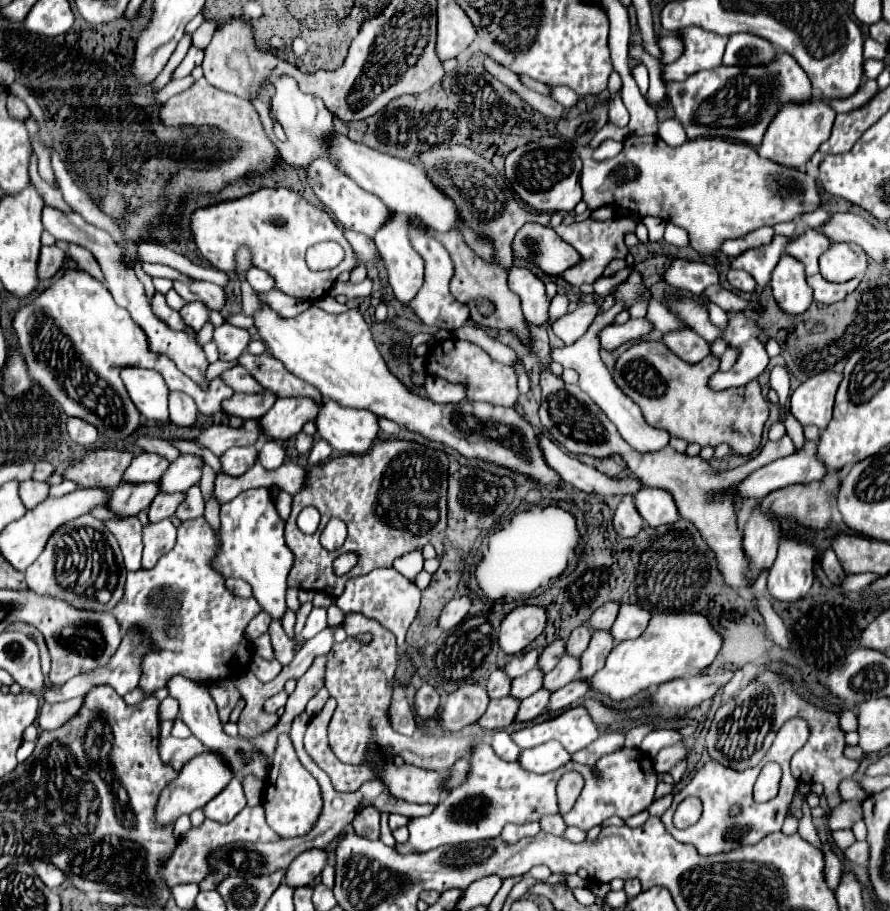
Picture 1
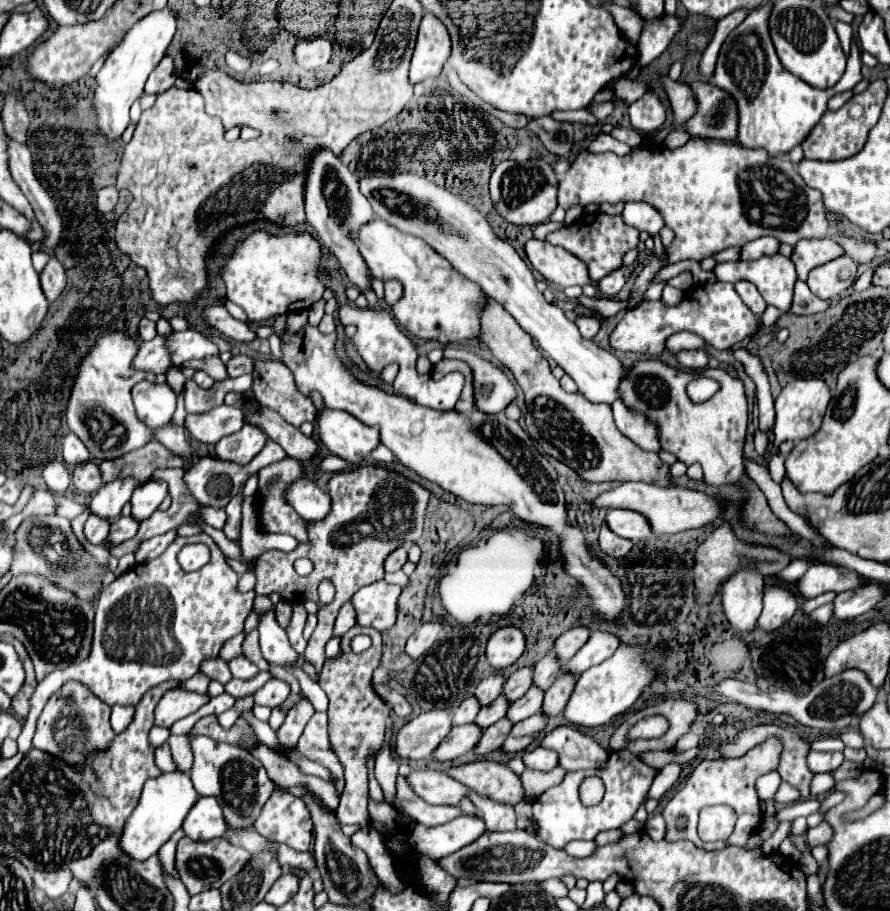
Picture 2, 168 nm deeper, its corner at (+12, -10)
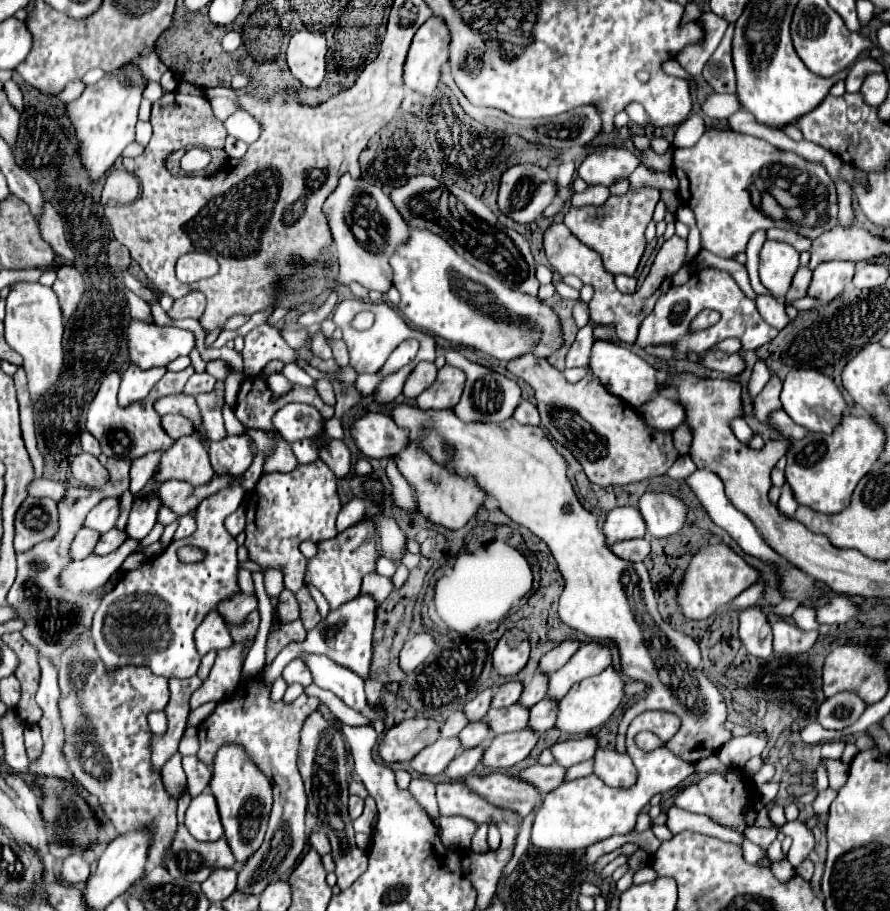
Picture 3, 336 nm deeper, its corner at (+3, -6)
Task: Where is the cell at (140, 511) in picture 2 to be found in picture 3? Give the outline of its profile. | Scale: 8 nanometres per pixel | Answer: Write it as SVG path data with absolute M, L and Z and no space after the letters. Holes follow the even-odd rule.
M148 495L148 497L140 497L134 501L134 507L130 511L128 517L128 525L126 525L126 535L130 539L144 539L152 527L156 525L156 515L158 515L160 503L156 495Z

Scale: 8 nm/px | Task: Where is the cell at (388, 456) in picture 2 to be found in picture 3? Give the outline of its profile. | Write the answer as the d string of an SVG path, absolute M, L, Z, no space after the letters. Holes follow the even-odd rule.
M389 457L386 475L393 487L390 493L393 505L407 512L416 510L416 503L412 499L411 488L406 479L398 471L393 457Z

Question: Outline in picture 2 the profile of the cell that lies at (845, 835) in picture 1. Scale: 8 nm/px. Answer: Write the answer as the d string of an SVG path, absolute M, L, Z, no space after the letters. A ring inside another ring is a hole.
M823 821L821 825L809 829L809 833L807 833L807 841L809 841L811 847L827 845L831 839L833 839L833 829L831 829L831 825L825 823L825 821Z

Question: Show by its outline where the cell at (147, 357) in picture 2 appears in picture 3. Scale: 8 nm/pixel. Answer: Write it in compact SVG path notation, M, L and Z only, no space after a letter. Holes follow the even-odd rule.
M130 365L120 377L120 391L118 391L120 407L128 407L128 403L142 401L150 393L150 389L162 379L164 373L166 373L164 367L142 371L140 367Z

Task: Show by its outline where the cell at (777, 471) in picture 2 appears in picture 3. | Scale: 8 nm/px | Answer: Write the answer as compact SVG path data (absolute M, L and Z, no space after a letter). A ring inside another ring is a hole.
M784 485L784 487L782 487L780 501L778 501L778 509L780 509L780 513L782 513L784 517L790 517L790 519L792 519L794 513L796 513L796 507L798 507L798 503L796 503L796 499L794 499L790 487Z

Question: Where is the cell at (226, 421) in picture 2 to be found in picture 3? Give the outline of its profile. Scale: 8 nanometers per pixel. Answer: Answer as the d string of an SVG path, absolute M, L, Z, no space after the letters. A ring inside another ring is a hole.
M164 415L162 417L162 427L172 439L178 439L182 435L192 435L194 433L194 425L182 415Z

